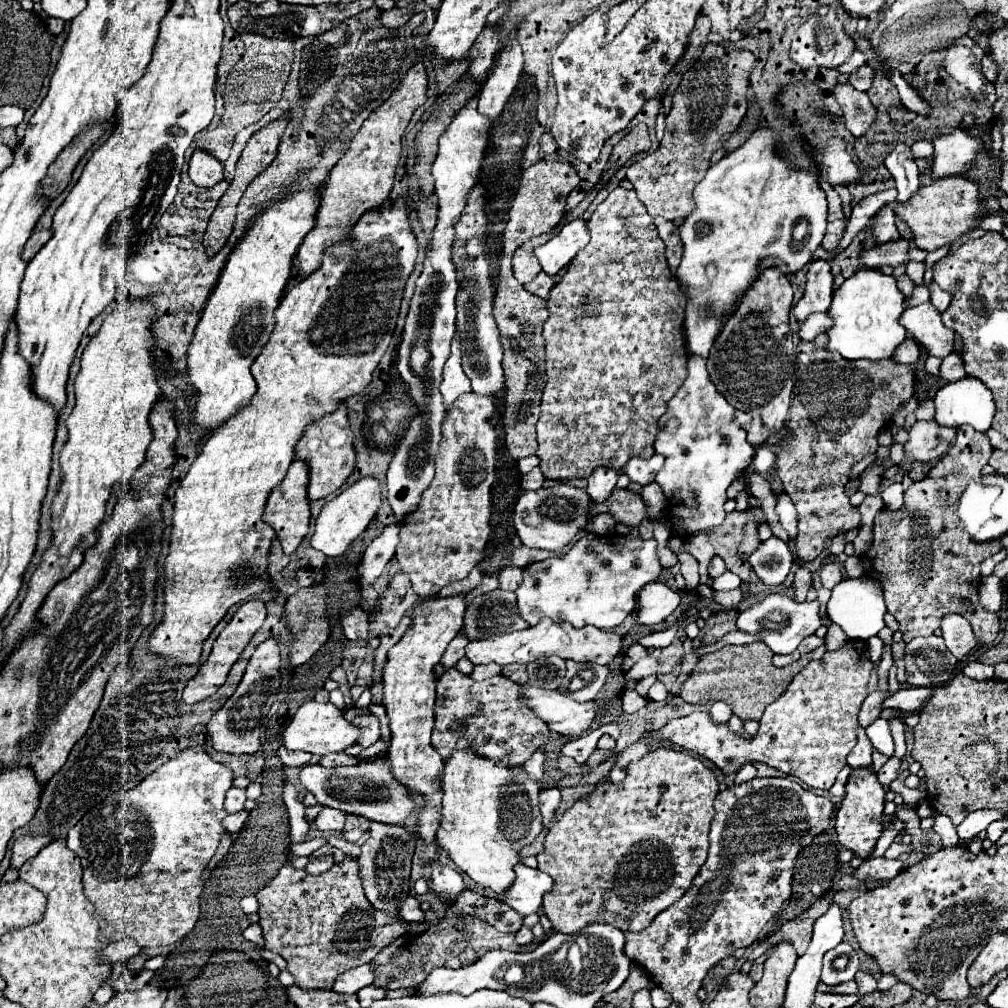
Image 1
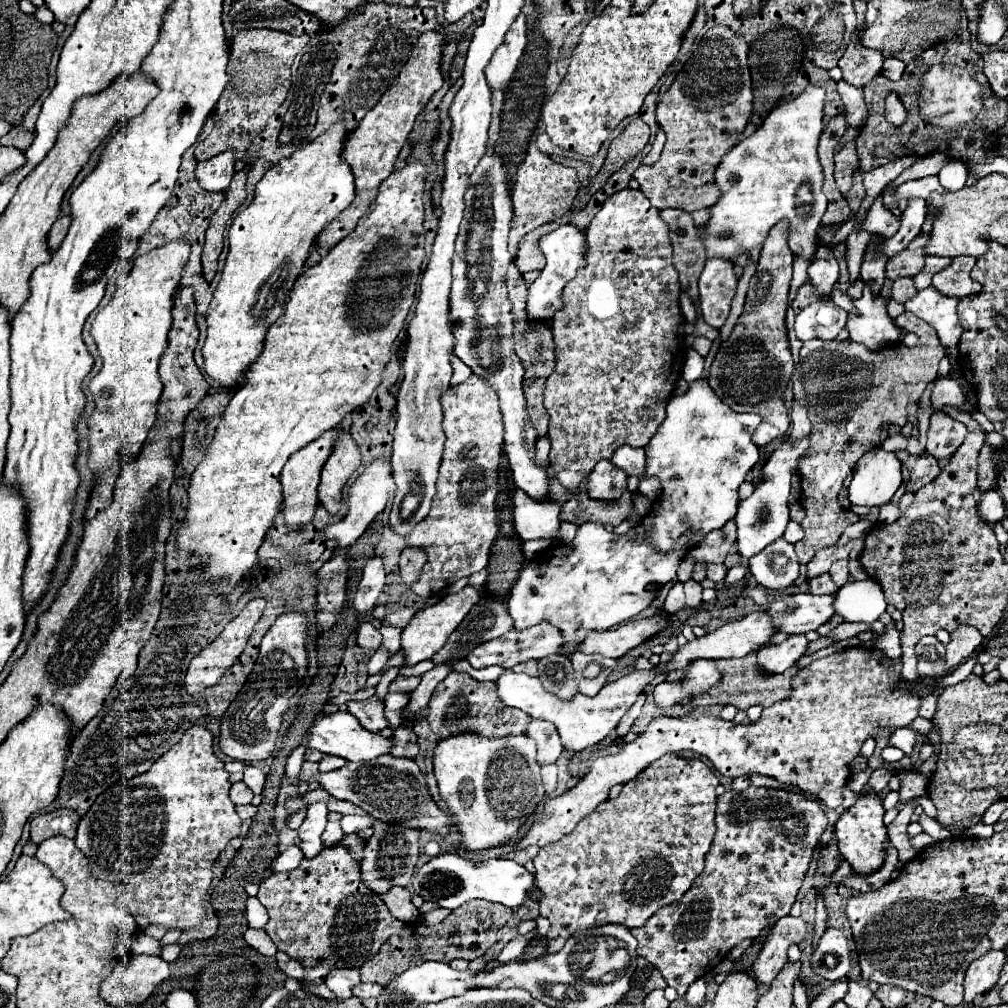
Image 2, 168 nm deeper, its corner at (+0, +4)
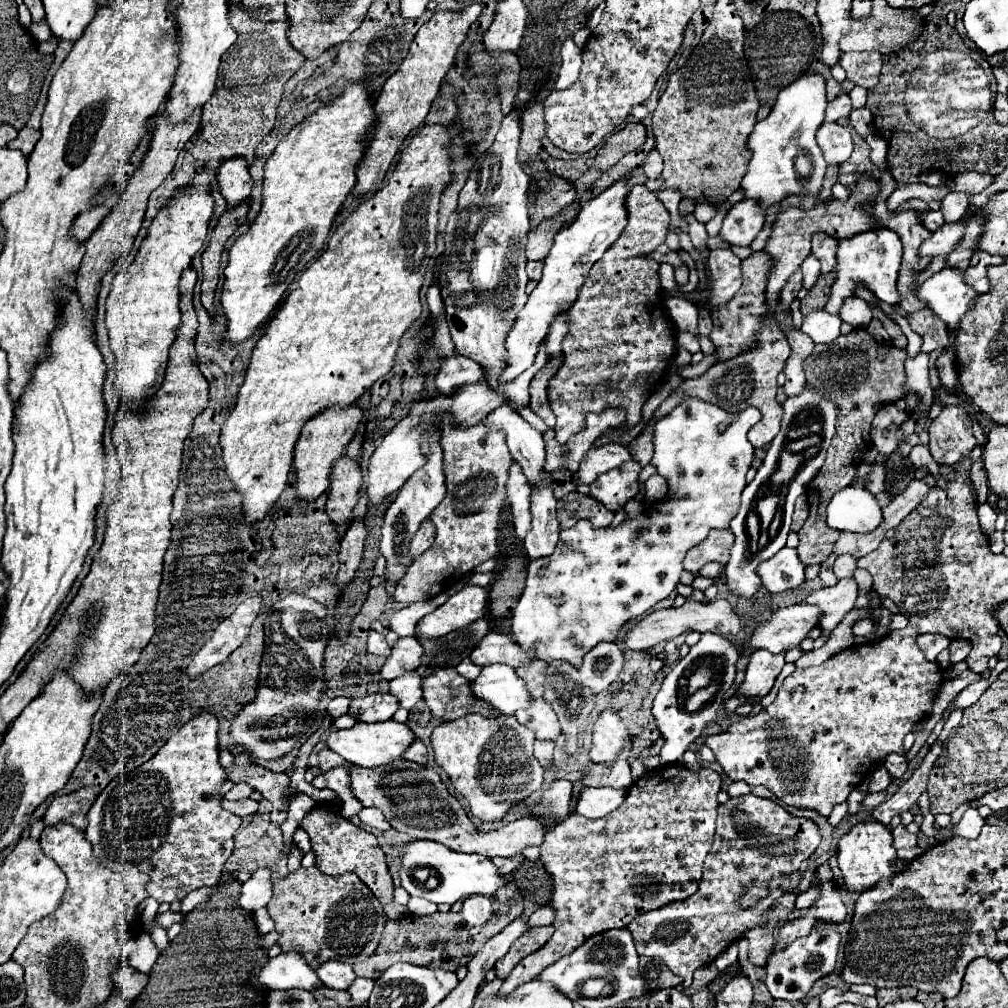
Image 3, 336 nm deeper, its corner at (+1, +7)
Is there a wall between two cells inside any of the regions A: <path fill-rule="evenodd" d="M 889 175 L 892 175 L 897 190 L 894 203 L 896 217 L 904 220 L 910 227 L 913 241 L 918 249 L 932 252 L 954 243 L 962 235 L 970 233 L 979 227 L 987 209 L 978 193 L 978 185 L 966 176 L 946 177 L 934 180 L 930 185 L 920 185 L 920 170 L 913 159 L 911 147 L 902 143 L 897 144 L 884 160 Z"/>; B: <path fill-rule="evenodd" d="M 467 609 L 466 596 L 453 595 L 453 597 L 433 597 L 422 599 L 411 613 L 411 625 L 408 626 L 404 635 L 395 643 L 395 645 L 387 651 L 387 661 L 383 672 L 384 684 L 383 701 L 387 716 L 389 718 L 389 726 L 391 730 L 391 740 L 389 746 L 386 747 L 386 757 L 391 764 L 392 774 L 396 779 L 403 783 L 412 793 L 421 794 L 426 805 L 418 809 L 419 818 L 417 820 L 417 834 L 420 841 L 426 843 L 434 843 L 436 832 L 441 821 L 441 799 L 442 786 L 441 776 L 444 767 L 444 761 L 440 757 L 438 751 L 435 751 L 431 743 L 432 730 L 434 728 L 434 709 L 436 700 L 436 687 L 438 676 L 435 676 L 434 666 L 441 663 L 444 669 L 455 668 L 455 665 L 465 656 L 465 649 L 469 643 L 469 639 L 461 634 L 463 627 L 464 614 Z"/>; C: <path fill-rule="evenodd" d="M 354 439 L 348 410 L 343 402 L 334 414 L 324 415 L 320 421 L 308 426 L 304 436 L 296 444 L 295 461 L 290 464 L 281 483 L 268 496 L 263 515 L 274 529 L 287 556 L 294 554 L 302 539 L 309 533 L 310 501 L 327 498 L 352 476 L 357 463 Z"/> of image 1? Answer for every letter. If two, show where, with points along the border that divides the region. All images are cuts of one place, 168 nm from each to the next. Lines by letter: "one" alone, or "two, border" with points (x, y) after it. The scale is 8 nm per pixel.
A: two, border (920, 185), (915, 193), (905, 202), (895, 203)
B: two, border (460, 632), (448, 643), (439, 661)
C: two, border (295, 460), (303, 460), (309, 466), (306, 494), (309, 501)

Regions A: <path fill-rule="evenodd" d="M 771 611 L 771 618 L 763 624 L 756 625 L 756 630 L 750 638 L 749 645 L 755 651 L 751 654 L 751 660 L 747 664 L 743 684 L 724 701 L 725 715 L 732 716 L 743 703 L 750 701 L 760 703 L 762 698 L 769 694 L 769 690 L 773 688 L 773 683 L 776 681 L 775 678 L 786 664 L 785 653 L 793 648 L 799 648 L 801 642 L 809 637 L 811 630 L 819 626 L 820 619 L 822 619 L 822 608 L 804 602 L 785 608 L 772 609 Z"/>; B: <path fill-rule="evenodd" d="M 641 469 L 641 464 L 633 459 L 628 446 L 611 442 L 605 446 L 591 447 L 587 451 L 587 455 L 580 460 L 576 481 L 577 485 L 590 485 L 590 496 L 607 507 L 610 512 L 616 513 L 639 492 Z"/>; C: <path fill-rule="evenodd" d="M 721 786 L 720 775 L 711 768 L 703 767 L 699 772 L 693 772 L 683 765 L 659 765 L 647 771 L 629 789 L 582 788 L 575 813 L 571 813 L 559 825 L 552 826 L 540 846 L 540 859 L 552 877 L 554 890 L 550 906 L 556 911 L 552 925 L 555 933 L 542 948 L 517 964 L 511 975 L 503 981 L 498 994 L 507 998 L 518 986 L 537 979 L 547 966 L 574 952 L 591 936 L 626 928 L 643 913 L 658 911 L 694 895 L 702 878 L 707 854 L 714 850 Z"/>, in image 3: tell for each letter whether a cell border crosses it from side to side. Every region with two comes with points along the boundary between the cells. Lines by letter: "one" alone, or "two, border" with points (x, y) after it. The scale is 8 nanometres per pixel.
A: two, border (755, 649), (764, 648), (773, 653), (780, 651), (784, 653)
B: two, border (632, 459), (627, 459), (617, 467), (600, 473), (590, 484)
C: two, border (628, 789), (624, 800), (602, 817), (591, 819), (575, 813)

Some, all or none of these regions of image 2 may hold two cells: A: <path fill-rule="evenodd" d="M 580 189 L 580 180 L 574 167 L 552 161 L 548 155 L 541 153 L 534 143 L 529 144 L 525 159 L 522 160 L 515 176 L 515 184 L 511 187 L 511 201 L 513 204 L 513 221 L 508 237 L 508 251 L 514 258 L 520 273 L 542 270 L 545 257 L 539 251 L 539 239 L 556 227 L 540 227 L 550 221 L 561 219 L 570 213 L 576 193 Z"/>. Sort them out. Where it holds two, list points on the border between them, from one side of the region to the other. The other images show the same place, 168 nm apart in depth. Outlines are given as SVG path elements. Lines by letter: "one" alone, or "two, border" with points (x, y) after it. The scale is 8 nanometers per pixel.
A: two, border (539, 227), (536, 226), (530, 230), (517, 243), (517, 251), (514, 258)

